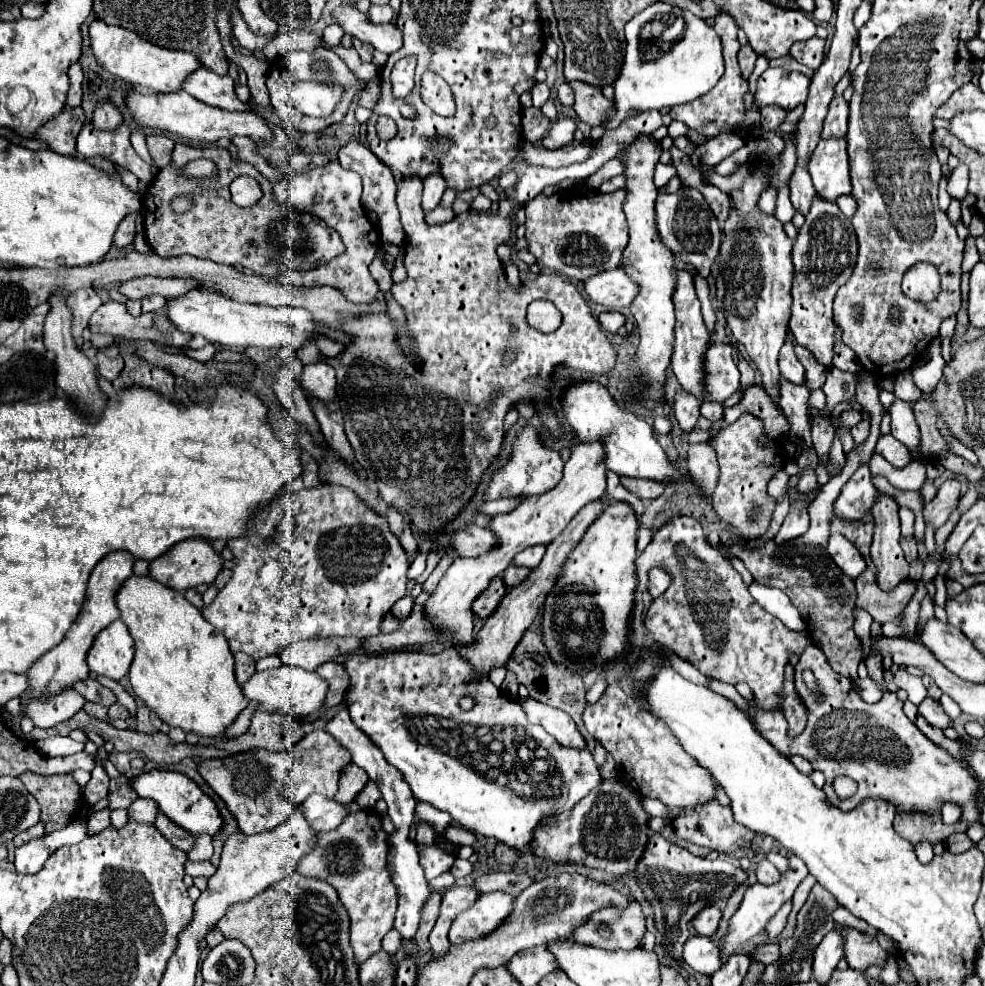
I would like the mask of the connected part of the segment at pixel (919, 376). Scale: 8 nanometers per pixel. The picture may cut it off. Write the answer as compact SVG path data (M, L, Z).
M937 339L935 343L931 343L931 361L927 361L923 365L915 365L909 369L915 385L923 391L926 399L931 399L931 389L941 379L943 365L945 365L945 361L941 357L941 341Z

